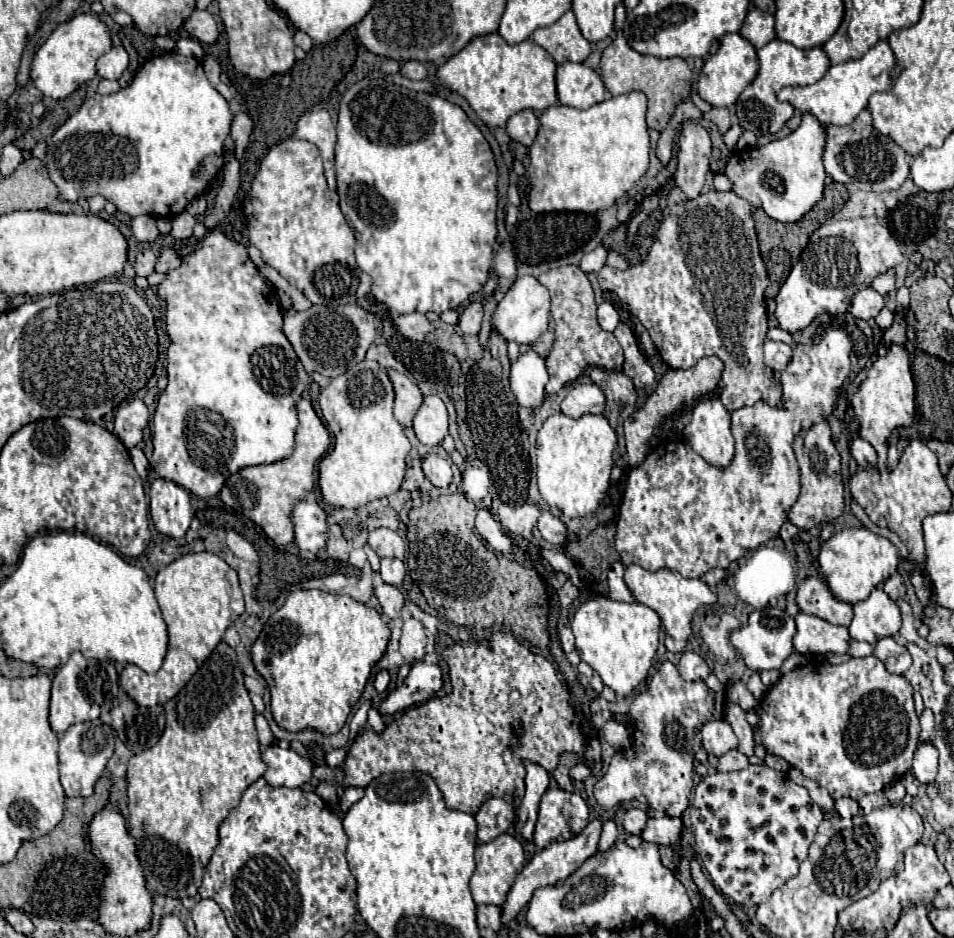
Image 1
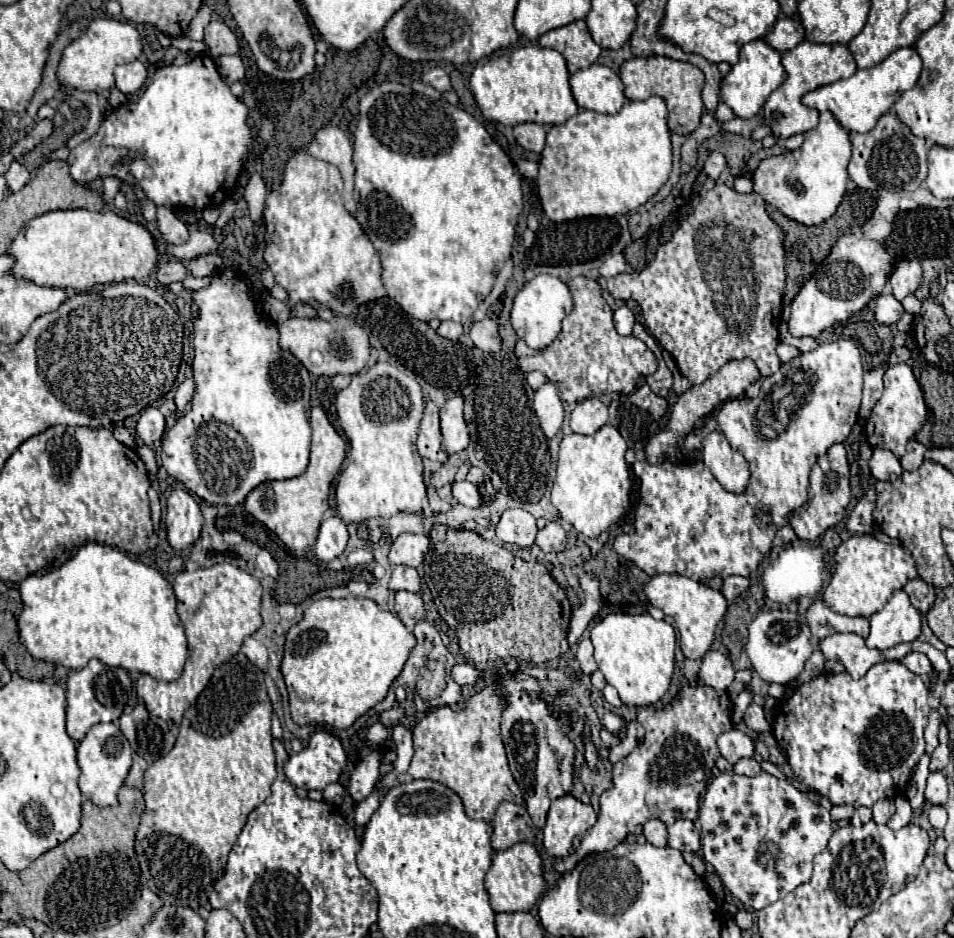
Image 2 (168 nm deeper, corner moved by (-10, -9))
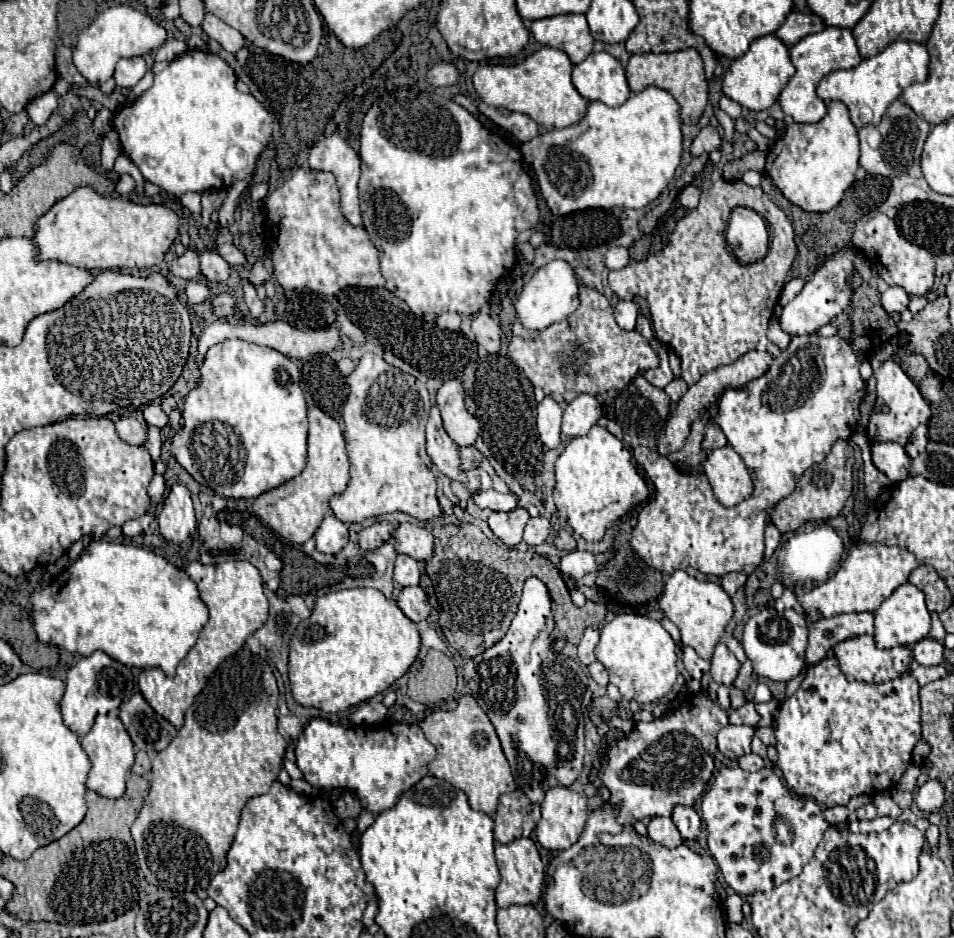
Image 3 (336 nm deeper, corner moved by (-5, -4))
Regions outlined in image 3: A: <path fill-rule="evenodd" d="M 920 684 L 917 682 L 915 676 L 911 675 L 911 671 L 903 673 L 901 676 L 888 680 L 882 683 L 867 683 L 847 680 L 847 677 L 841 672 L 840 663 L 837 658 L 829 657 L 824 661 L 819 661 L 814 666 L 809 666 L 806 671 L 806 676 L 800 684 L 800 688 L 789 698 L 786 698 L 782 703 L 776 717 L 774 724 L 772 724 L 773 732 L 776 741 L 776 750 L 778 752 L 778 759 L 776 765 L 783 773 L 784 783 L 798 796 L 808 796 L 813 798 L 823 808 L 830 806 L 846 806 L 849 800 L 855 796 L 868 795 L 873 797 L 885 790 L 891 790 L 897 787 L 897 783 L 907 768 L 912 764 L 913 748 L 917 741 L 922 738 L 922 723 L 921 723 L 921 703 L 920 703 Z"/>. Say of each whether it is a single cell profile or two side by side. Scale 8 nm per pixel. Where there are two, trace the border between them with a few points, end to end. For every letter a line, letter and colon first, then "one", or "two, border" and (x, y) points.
A: one

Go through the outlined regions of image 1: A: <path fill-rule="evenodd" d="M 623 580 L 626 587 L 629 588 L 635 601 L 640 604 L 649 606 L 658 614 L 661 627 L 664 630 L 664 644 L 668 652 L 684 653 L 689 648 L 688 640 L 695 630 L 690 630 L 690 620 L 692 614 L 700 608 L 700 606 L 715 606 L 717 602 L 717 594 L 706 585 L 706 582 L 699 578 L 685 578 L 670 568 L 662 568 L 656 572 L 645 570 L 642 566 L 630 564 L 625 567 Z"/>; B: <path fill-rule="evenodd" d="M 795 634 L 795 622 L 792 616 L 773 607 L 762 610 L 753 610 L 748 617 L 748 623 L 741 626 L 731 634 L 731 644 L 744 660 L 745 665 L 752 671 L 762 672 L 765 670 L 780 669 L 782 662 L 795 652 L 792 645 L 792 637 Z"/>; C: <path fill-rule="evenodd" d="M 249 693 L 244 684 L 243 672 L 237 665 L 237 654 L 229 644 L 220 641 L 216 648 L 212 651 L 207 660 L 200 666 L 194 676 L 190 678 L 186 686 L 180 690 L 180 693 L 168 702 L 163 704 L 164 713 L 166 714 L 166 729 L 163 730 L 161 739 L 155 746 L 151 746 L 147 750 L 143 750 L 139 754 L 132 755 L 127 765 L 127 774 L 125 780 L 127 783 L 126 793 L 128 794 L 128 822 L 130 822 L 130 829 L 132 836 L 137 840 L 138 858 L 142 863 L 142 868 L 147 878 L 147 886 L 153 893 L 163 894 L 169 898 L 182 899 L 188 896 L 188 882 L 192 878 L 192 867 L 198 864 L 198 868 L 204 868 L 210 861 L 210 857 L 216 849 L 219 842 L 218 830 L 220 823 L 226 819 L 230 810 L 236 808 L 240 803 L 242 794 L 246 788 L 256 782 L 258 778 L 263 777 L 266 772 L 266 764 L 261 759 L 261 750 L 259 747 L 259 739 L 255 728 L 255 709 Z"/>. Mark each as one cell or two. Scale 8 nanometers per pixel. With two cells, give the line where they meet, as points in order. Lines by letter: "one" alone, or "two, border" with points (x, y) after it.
A: one
B: one
C: one

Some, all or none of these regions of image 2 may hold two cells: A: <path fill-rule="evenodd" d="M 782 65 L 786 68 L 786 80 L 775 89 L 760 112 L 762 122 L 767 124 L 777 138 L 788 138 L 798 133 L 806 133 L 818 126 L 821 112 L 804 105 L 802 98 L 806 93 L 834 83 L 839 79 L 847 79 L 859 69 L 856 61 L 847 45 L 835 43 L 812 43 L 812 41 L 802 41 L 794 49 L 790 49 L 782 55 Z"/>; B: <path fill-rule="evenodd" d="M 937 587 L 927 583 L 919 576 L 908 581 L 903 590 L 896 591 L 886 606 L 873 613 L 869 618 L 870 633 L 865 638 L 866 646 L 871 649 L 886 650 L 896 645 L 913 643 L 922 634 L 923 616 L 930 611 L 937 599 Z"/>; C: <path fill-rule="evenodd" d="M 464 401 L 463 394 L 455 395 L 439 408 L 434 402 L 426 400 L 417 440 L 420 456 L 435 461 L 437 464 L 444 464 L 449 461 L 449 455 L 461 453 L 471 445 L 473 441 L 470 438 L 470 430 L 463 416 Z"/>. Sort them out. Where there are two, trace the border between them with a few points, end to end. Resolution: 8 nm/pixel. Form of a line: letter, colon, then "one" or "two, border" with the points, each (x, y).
A: one
B: two, border (903, 589), (911, 604), (923, 615)
C: two, border (439, 408), (438, 416), (442, 445), (449, 454)

